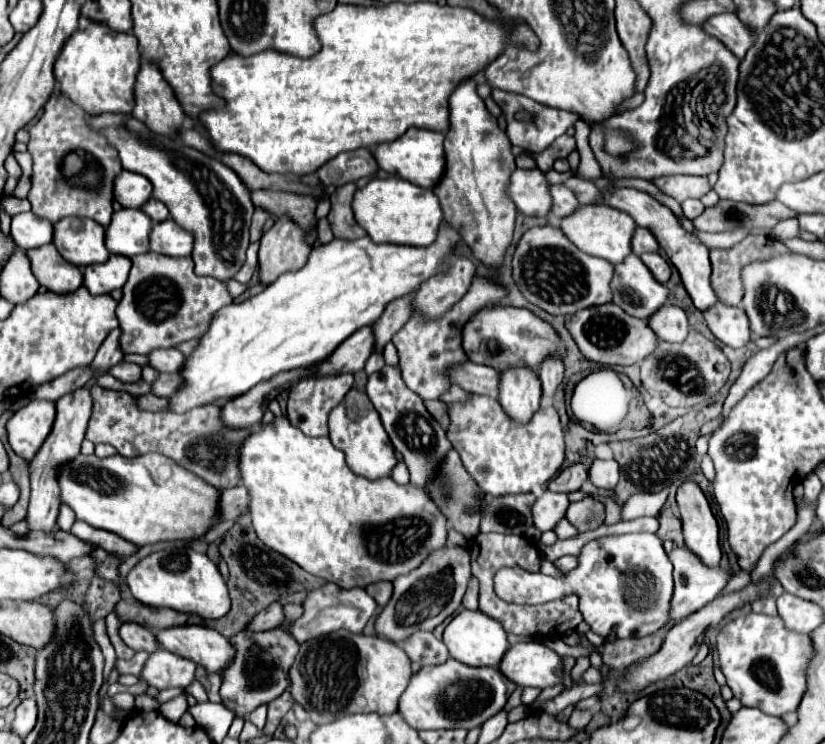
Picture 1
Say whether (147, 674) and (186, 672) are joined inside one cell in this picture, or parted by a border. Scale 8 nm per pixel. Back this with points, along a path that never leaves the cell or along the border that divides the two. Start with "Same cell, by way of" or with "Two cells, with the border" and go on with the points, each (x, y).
Same cell, by way of (171, 660), (182, 678)

